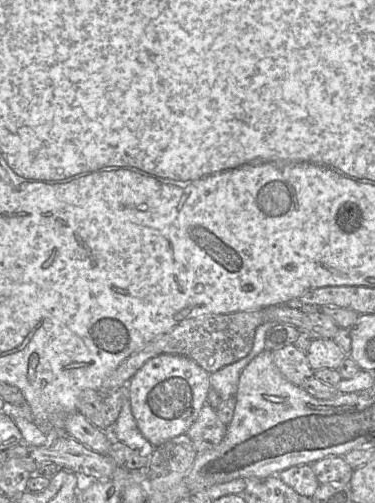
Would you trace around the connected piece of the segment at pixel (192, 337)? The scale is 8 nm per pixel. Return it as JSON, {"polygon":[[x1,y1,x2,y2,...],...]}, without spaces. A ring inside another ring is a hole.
{"polygon":[[280,304,253,311,207,314,184,320,168,333,161,335,124,360,105,380,100,392,105,395,127,385,145,362,160,354,186,356,211,374,248,355,253,346,256,328,259,325,266,322,282,322,291,324,297,329,303,329,305,316,306,313,299,308]]}

